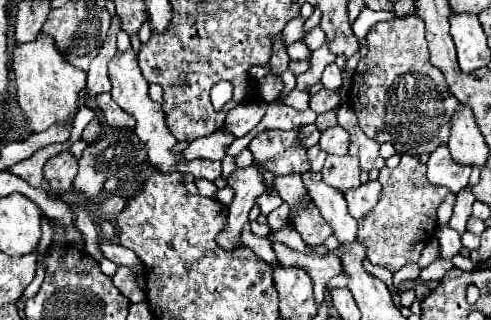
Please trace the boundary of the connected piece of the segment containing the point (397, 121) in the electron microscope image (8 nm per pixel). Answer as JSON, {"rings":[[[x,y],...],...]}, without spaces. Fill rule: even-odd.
{"rings":[[[407,16],[407,18],[377,22],[369,28],[365,40],[367,40],[369,52],[357,64],[357,70],[353,74],[351,94],[349,94],[351,104],[359,118],[359,128],[365,132],[367,138],[377,140],[379,144],[391,142],[397,154],[403,154],[403,152],[411,152],[413,156],[419,156],[423,152],[431,154],[439,144],[447,142],[451,116],[459,106],[459,102],[455,100],[455,96],[451,96],[447,82],[443,80],[443,72],[439,72],[429,62],[423,20],[419,16]]]}

